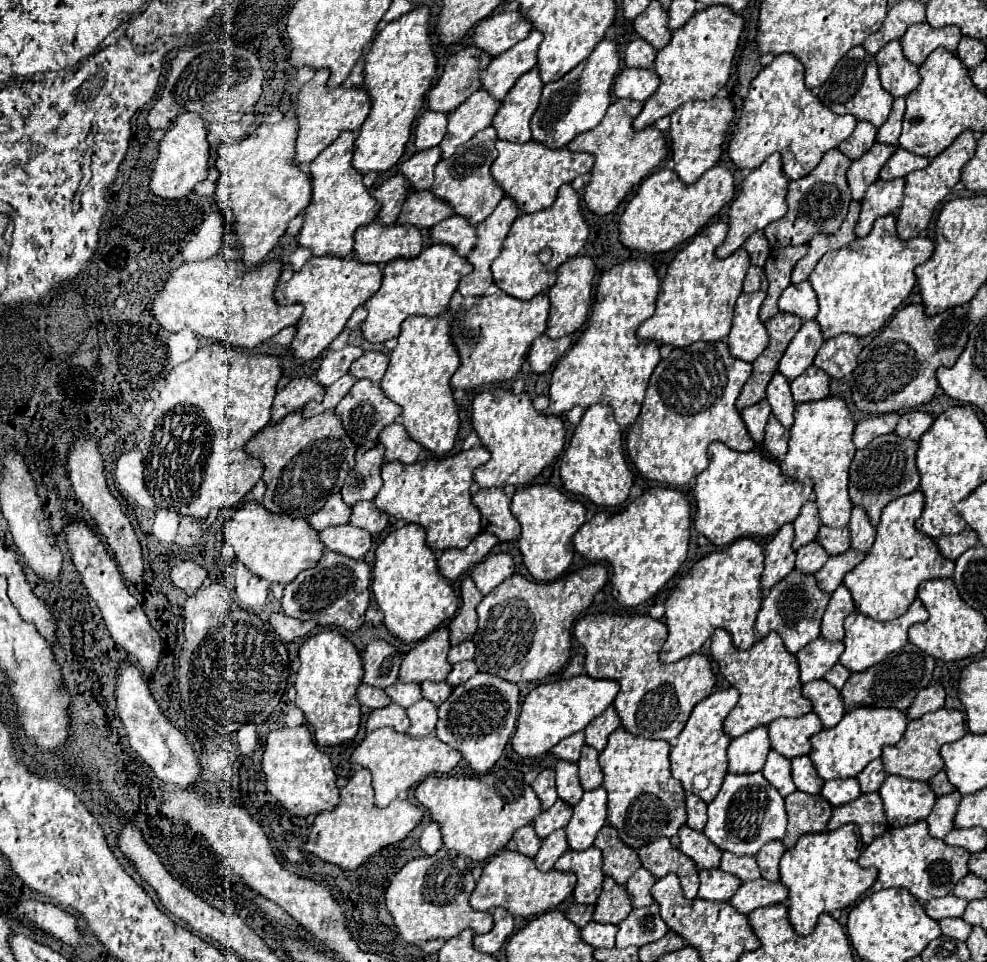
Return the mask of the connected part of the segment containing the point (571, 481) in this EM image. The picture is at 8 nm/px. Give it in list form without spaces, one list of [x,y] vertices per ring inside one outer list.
[[[597,402],[585,410],[581,422],[573,432],[569,448],[563,454],[561,480],[565,490],[587,496],[599,506],[617,506],[627,500],[633,486],[633,474],[625,458],[621,426],[615,422],[609,404]]]

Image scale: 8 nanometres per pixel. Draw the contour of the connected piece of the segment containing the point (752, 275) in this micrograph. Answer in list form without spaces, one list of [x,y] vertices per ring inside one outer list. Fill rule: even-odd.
[[[751,266],[745,276],[743,292],[753,292],[753,290],[767,290],[767,274],[759,266]]]

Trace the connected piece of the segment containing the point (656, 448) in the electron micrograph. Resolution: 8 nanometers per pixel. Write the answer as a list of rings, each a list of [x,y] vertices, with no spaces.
[[[693,342],[693,346],[675,348],[661,360],[651,374],[641,414],[627,434],[627,450],[647,480],[671,486],[683,486],[707,466],[707,446],[715,440],[737,452],[749,452],[755,442],[743,426],[735,400],[749,374],[751,362],[741,362],[729,354],[727,342]]]

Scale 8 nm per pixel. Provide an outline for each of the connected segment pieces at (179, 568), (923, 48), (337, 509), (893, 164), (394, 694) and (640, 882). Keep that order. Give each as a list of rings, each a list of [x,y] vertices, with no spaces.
[[[181,560],[173,566],[171,570],[171,578],[175,578],[175,586],[185,590],[187,594],[193,594],[197,588],[203,586],[205,578],[207,578],[207,570],[191,560]]]
[[[927,22],[915,24],[911,26],[905,36],[901,38],[905,56],[915,62],[921,64],[925,62],[925,58],[939,46],[955,52],[961,40],[961,32],[957,30],[957,26],[947,26],[947,28],[931,28]]]
[[[331,494],[327,498],[325,506],[309,518],[309,524],[317,532],[321,532],[321,530],[325,530],[329,526],[347,524],[349,522],[349,514],[351,514],[351,506],[347,506],[339,494]]]
[[[899,148],[891,158],[889,162],[881,168],[879,176],[881,180],[893,180],[893,178],[901,178],[909,172],[915,172],[915,170],[921,170],[929,164],[931,160],[925,158],[925,156],[919,156],[919,154],[913,154],[913,152],[907,152],[903,148]]]
[[[397,680],[393,686],[385,688],[385,692],[395,704],[409,708],[411,704],[421,700],[421,682],[399,682]]]
[[[639,868],[629,878],[629,882],[625,886],[627,886],[627,892],[633,896],[633,908],[643,908],[643,906],[651,906],[653,904],[651,886],[655,884],[655,880],[657,878],[653,874],[649,874],[649,870],[643,870],[643,868]]]

